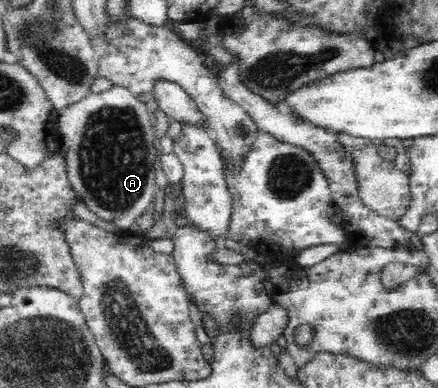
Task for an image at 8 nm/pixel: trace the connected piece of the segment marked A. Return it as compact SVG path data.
M112 85L106 91L90 92L86 97L62 105L59 109L59 130L68 156L68 178L83 203L103 220L114 222L122 229L131 229L132 223L153 207L159 154L152 141L155 138L153 115L127 87Z

